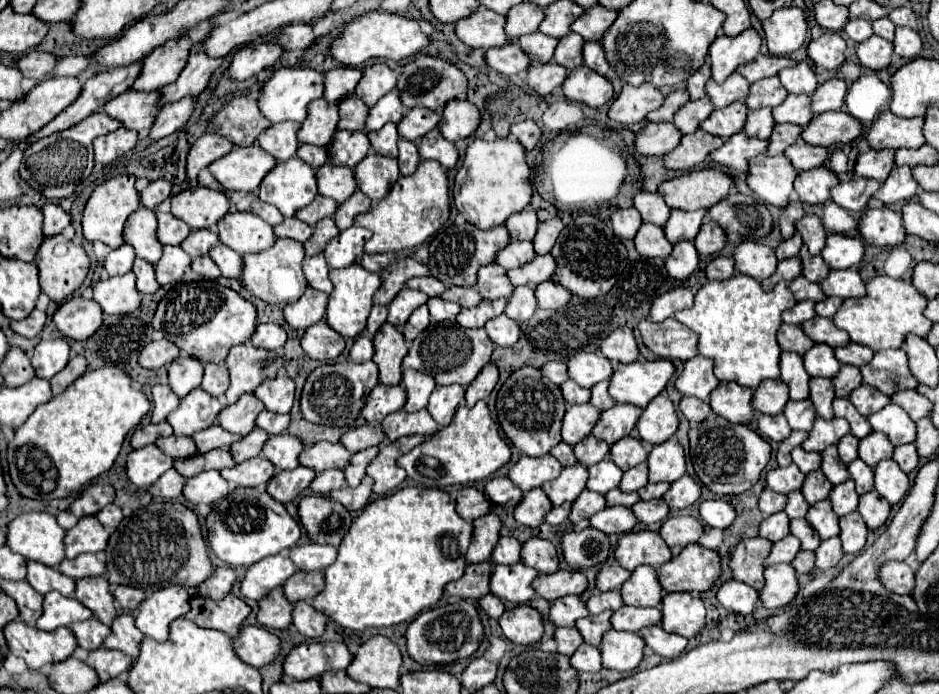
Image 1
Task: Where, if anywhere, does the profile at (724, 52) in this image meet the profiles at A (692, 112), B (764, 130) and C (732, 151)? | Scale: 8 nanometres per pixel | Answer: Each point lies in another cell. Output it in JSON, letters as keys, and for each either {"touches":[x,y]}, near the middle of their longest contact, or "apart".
{"A":"apart","B":"apart","C":"apart"}

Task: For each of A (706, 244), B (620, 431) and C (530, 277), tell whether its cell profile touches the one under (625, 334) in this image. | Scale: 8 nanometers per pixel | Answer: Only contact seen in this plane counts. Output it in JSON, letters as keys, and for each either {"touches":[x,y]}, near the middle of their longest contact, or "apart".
{"A":"apart","B":"apart","C":"apart"}

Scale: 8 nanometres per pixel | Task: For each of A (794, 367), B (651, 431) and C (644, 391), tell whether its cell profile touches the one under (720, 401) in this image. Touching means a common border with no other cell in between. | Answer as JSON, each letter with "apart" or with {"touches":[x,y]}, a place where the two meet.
{"A":"apart","B":"apart","C":"apart"}

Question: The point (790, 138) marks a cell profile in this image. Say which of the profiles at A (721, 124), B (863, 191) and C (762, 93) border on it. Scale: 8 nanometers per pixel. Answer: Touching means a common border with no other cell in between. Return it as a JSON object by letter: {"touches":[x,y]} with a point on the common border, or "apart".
{"A":"apart","B":"apart","C":"apart"}

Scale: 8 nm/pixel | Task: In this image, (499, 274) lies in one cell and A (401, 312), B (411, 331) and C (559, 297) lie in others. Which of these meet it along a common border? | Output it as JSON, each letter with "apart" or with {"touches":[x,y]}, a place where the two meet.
{"A":"apart","B":"apart","C":"apart"}

